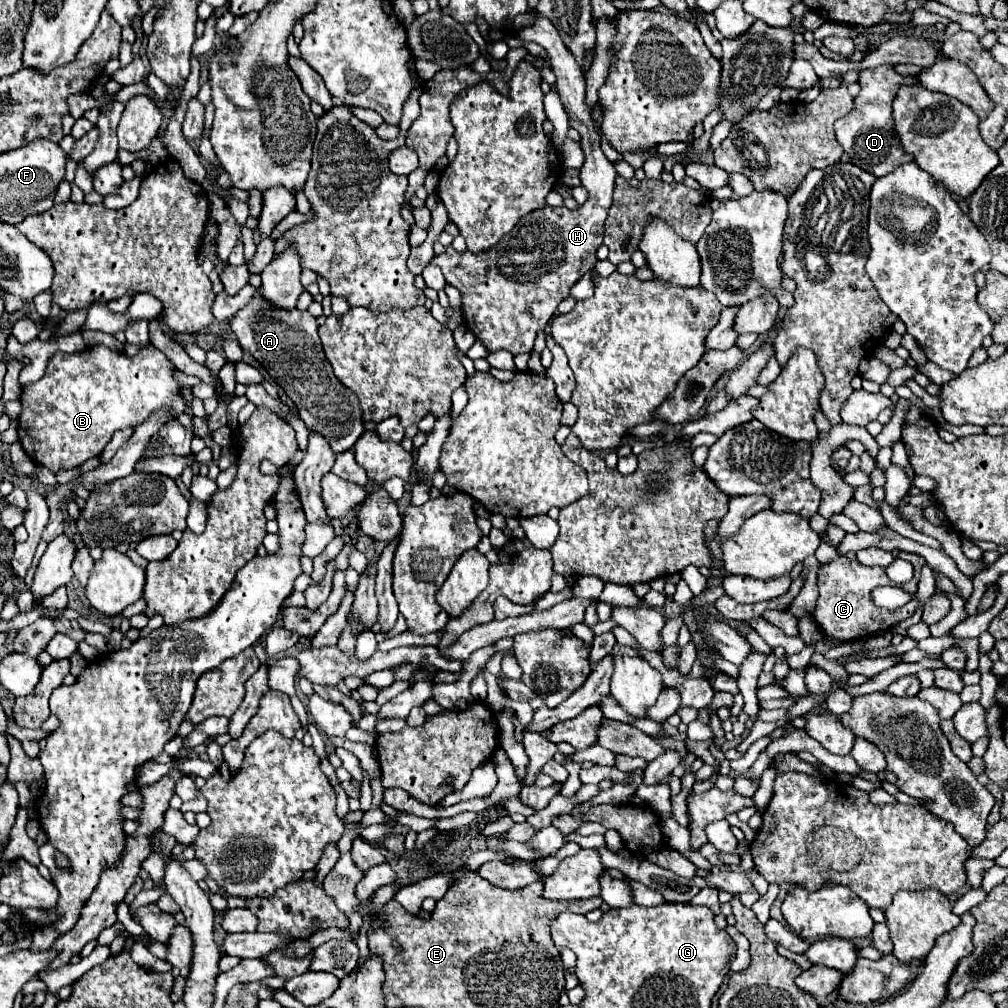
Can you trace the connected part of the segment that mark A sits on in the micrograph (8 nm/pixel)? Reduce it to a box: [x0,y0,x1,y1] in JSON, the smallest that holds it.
[231,290,365,454]

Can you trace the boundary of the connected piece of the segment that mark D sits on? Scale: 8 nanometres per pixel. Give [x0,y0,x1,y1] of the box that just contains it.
[835,64,919,178]

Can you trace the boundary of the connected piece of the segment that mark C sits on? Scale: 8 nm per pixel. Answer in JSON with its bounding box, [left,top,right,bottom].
[813,551,925,642]

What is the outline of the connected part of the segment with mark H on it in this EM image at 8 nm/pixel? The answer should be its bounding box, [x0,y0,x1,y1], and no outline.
[431,16,617,354]

